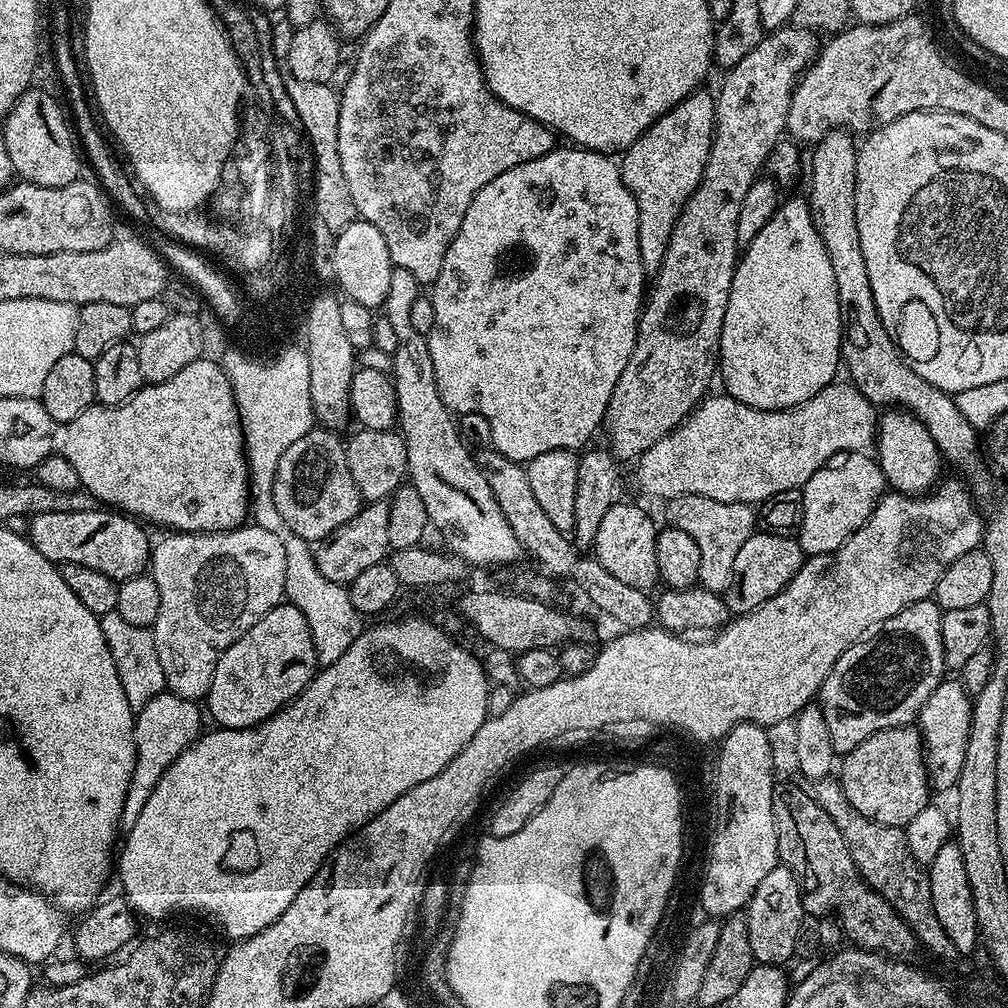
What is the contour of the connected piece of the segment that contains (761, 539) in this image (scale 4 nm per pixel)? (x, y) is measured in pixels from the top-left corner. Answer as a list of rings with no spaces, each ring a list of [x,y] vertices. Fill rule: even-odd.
[[[763,530],[753,532],[734,557],[734,574],[730,574],[730,586],[722,594],[729,613],[752,612],[762,606],[762,602],[777,596],[792,581],[794,574],[798,574],[805,559],[799,539],[770,534]]]

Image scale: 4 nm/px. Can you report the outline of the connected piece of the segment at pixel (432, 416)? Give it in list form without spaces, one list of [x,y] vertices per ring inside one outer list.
[[[393,267],[390,274],[390,290],[386,294],[382,305],[382,315],[394,326],[398,333],[398,350],[390,356],[390,375],[392,384],[396,388],[396,414],[398,417],[398,431],[406,442],[406,458],[408,459],[408,476],[412,487],[422,494],[422,502],[426,502],[426,514],[433,529],[444,535],[449,549],[459,556],[465,564],[480,568],[496,568],[499,564],[512,564],[522,549],[518,538],[514,538],[514,530],[510,530],[510,522],[506,522],[506,514],[494,499],[494,490],[482,478],[482,470],[476,465],[475,455],[467,444],[460,439],[460,432],[456,428],[453,413],[448,411],[442,402],[440,391],[434,378],[434,362],[430,362],[430,346],[427,336],[418,334],[410,323],[410,310],[414,302],[422,295],[422,286],[410,274],[410,270]]]

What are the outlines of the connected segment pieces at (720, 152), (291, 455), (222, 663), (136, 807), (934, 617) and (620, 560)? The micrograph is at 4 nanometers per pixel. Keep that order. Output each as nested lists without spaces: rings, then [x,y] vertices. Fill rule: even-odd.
[[[797,26],[771,29],[771,31],[764,35],[762,42],[758,42],[758,46],[754,46],[754,50],[750,50],[750,54],[746,54],[746,58],[742,58],[742,62],[738,62],[733,68],[727,69],[727,71],[723,73],[724,81],[720,84],[720,93],[715,93],[714,96],[716,102],[716,122],[712,138],[712,149],[708,152],[708,161],[704,167],[704,173],[700,179],[699,186],[686,202],[686,206],[682,210],[678,222],[674,222],[674,230],[670,234],[670,242],[666,246],[666,254],[662,258],[659,268],[655,269],[654,272],[656,281],[654,281],[653,284],[651,281],[650,287],[646,292],[646,299],[642,305],[640,314],[640,323],[636,326],[636,345],[630,354],[630,362],[626,362],[626,370],[622,370],[622,378],[618,378],[618,386],[614,386],[614,394],[610,394],[608,409],[604,411],[602,432],[608,435],[608,441],[606,441],[607,447],[610,449],[612,455],[616,457],[617,461],[635,461],[646,450],[650,450],[650,446],[654,446],[654,442],[658,442],[663,436],[670,434],[679,424],[682,424],[684,419],[692,413],[692,409],[695,408],[701,400],[705,399],[706,393],[709,391],[709,389],[707,390],[708,383],[711,382],[712,376],[714,380],[714,377],[717,375],[722,322],[726,318],[726,306],[730,298],[730,286],[732,285],[732,279],[736,273],[738,263],[738,245],[736,242],[738,238],[738,214],[742,214],[742,202],[746,198],[750,186],[761,175],[760,167],[763,169],[765,165],[767,165],[768,157],[772,155],[778,141],[785,135],[788,127],[788,111],[790,110],[790,102],[792,101],[792,91],[796,89],[797,80],[804,75],[805,68],[816,58],[818,51],[818,43],[816,44],[816,40],[818,40],[817,33],[807,32],[806,29]]]
[[[323,426],[313,427],[312,431],[302,434],[298,442],[294,442],[278,460],[278,470],[274,474],[274,506],[278,506],[278,514],[282,514],[282,522],[295,534],[309,542],[323,542],[331,536],[338,526],[350,522],[354,514],[358,514],[362,507],[360,491],[354,486],[354,478],[350,478],[350,466],[346,462],[344,453],[345,441],[339,440],[335,431]]]
[[[282,602],[274,610],[267,612],[257,624],[250,626],[250,630],[246,630],[246,634],[222,654],[206,697],[207,715],[209,712],[216,719],[215,723],[222,728],[253,728],[279,712],[284,705],[292,703],[317,671],[314,638],[311,637],[306,615],[295,605]]]
[[[165,690],[159,692],[154,698],[150,698],[150,702],[146,702],[146,706],[142,706],[135,713],[136,765],[134,774],[130,778],[126,802],[122,806],[121,829],[127,830],[134,826],[138,814],[142,814],[142,806],[146,806],[146,802],[150,798],[154,786],[158,786],[162,774],[166,774],[169,766],[202,735],[200,712],[202,716],[202,708],[197,701],[175,696],[174,693]]]
[[[935,599],[914,602],[891,616],[885,624],[880,625],[863,640],[847,648],[842,658],[834,662],[830,674],[820,687],[818,703],[826,718],[826,729],[830,730],[830,740],[836,754],[854,750],[854,746],[866,742],[870,734],[878,734],[878,730],[908,726],[919,717],[920,708],[926,698],[934,694],[934,690],[946,676],[941,615],[942,609]]]
[[[614,502],[606,514],[602,514],[602,523],[598,526],[598,534],[594,541],[594,556],[599,560],[618,582],[626,582],[626,586],[652,590],[658,584],[658,554],[656,553],[655,524],[636,504],[620,504]]]

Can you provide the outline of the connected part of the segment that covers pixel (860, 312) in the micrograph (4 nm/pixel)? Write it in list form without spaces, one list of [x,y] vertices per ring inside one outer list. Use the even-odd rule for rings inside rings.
[[[844,130],[828,132],[817,140],[812,152],[812,189],[806,193],[808,207],[812,210],[812,221],[830,254],[830,266],[834,270],[834,286],[838,286],[840,319],[843,339],[840,341],[840,359],[847,379],[867,400],[874,405],[895,406],[913,412],[930,430],[930,438],[938,446],[941,457],[966,475],[972,476],[976,484],[988,480],[984,469],[982,440],[978,430],[962,418],[955,399],[949,393],[930,386],[905,360],[893,333],[884,329],[882,310],[876,305],[874,290],[870,290],[870,274],[866,274],[866,258],[862,258],[862,242],[858,242],[858,218],[856,217],[856,154],[857,141]]]

